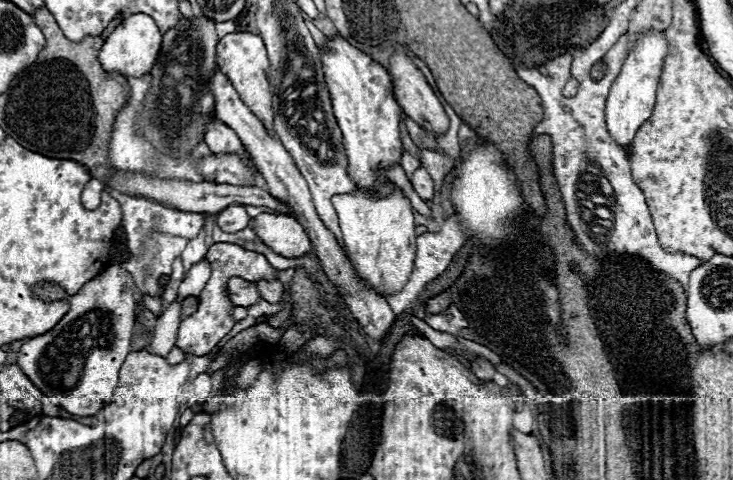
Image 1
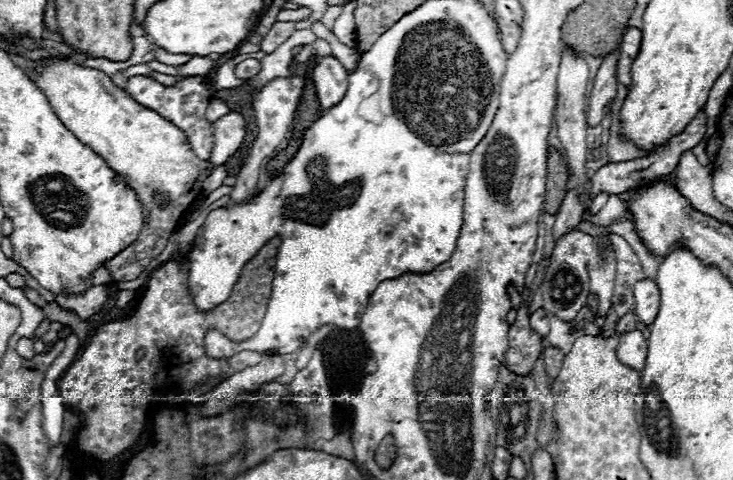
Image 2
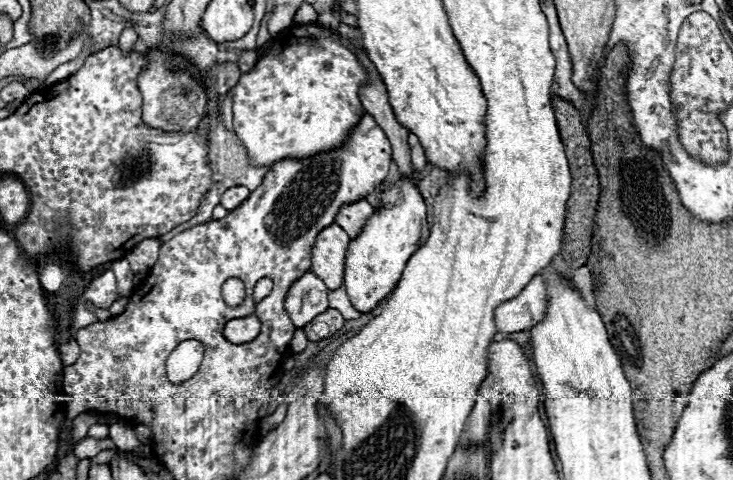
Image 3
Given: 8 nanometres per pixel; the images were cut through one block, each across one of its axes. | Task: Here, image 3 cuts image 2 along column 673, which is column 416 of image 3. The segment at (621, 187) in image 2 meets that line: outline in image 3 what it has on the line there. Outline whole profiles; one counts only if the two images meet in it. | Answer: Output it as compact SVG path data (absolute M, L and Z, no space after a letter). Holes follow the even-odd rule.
M410 134L408 144L410 144L410 158L412 158L414 170L416 172L424 170L426 168L426 156L424 156L424 150L422 150L422 146L420 146L420 142L418 142L418 138L414 134Z

